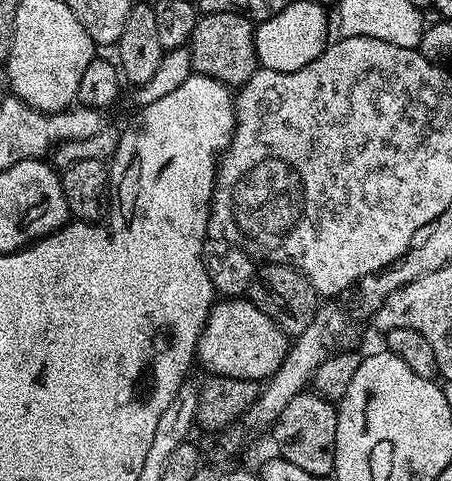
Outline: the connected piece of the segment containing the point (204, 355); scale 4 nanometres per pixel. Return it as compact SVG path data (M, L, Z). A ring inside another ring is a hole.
M245 297L215 301L206 319L206 327L198 341L197 361L214 376L228 376L261 383L268 380L284 364L291 339L256 304Z

